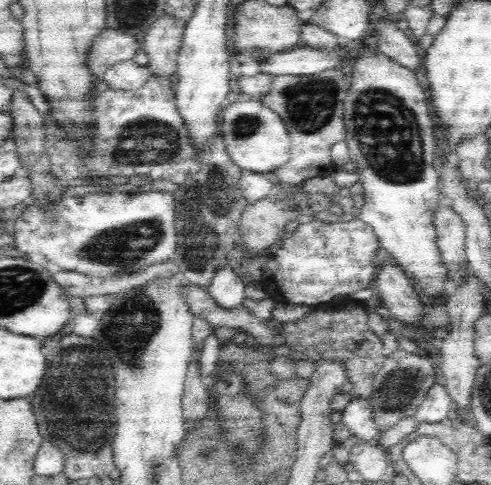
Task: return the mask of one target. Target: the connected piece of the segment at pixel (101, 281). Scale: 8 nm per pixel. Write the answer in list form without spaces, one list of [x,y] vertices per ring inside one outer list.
[[[160,262],[150,264],[138,272],[130,272],[124,276],[110,276],[108,278],[96,278],[95,276],[84,276],[78,272],[64,272],[64,270],[53,270],[52,278],[64,288],[66,294],[80,297],[84,300],[91,296],[108,296],[125,293],[160,277],[180,275],[178,267],[171,262]]]

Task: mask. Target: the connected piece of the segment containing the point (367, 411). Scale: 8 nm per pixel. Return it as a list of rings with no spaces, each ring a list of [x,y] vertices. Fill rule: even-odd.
[[[352,397],[341,412],[342,422],[358,440],[366,442],[366,444],[379,441],[381,434],[373,422],[369,399]]]

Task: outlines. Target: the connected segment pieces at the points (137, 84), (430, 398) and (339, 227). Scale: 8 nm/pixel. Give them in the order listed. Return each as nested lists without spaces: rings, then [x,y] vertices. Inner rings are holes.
[[[130,59],[104,72],[103,82],[112,90],[132,91],[140,88],[150,76],[147,66],[138,65]]]
[[[439,380],[430,388],[413,417],[420,423],[440,422],[453,416],[451,406],[452,399]]]
[[[360,218],[334,223],[314,220],[299,224],[282,245],[277,245],[266,261],[259,285],[277,304],[319,306],[331,303],[337,295],[349,296],[368,288],[383,254],[373,228]]]

